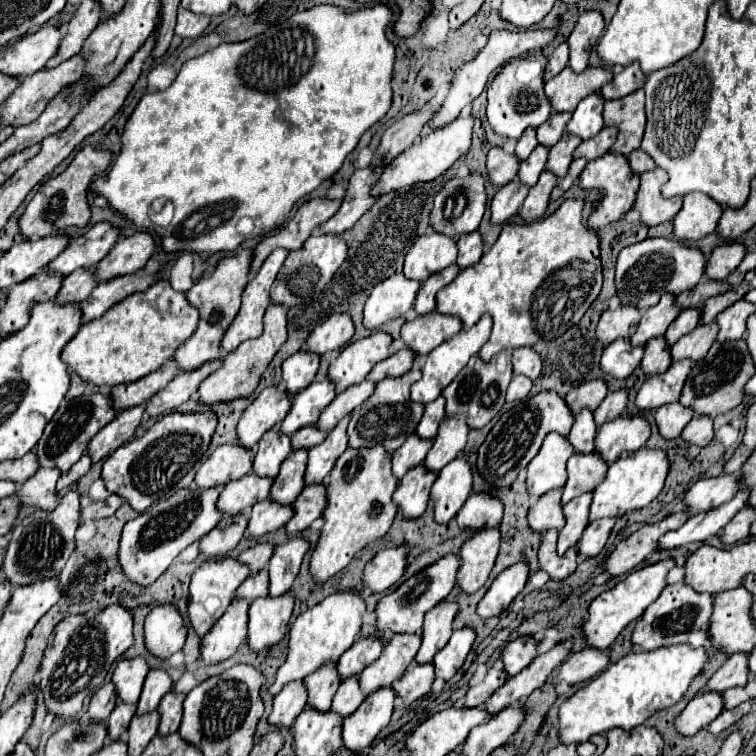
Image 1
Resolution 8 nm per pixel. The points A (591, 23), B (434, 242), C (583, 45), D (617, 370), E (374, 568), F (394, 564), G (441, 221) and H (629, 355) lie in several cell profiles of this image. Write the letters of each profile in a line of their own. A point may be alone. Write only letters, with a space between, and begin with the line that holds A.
A C
B
D H
E F
G

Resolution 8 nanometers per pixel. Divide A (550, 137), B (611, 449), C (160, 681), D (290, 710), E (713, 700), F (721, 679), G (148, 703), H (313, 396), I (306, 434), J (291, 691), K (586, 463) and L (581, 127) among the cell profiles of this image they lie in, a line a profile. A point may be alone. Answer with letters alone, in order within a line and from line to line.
A
B
C G
D J
E
F
H
I
K
L

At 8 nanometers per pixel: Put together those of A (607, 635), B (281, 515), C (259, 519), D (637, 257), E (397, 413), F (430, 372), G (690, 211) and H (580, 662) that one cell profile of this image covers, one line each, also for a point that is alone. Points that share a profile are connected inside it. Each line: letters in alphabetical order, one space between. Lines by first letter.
A
B C
D
E
F
G
H

